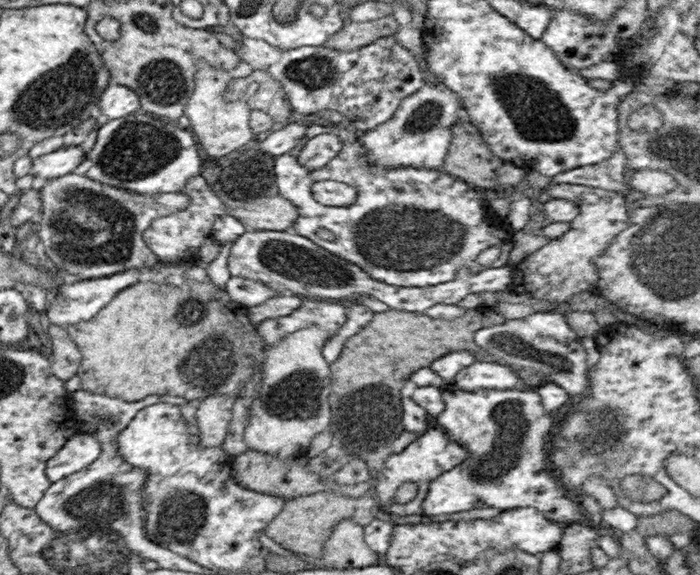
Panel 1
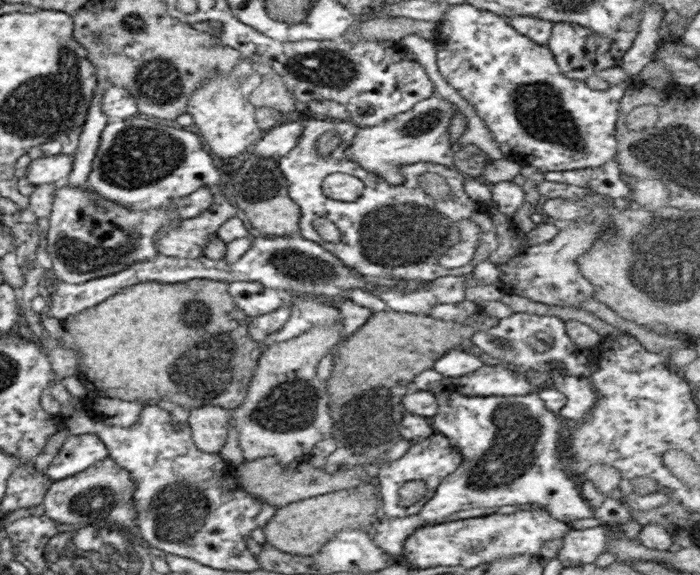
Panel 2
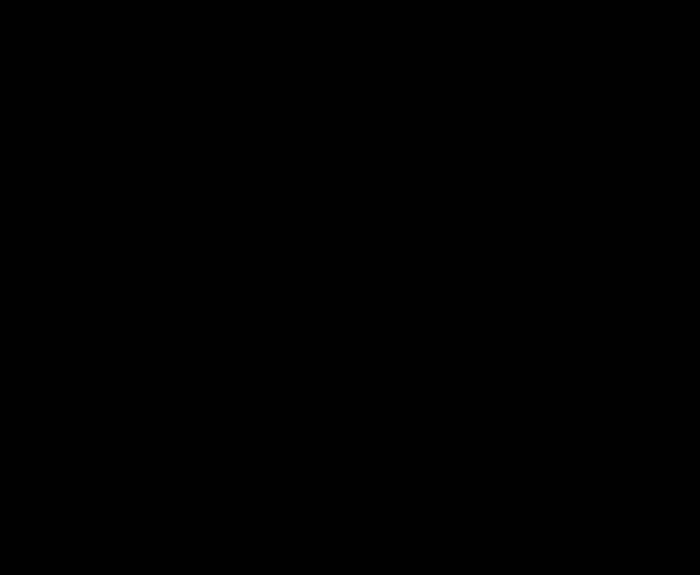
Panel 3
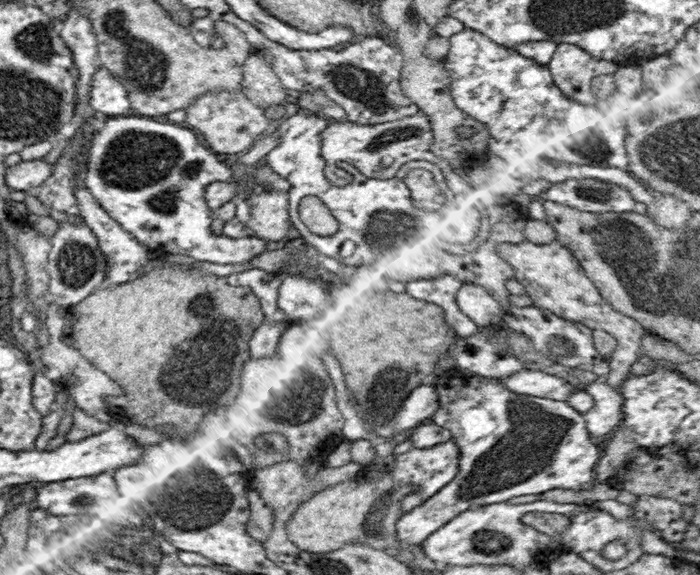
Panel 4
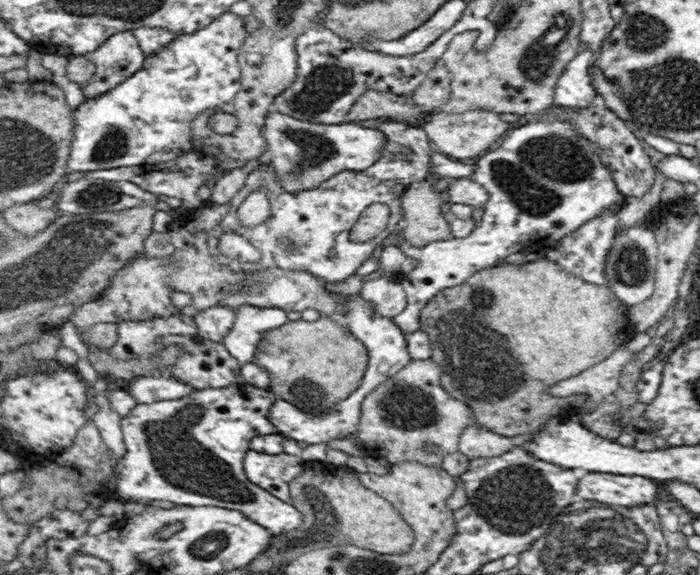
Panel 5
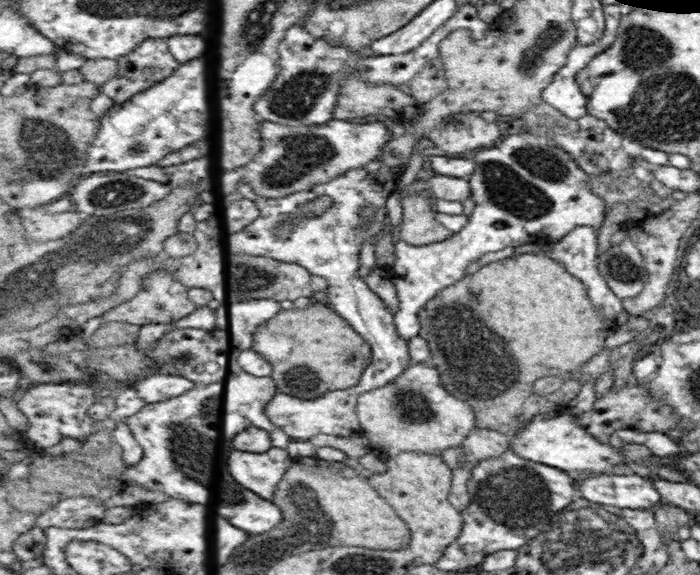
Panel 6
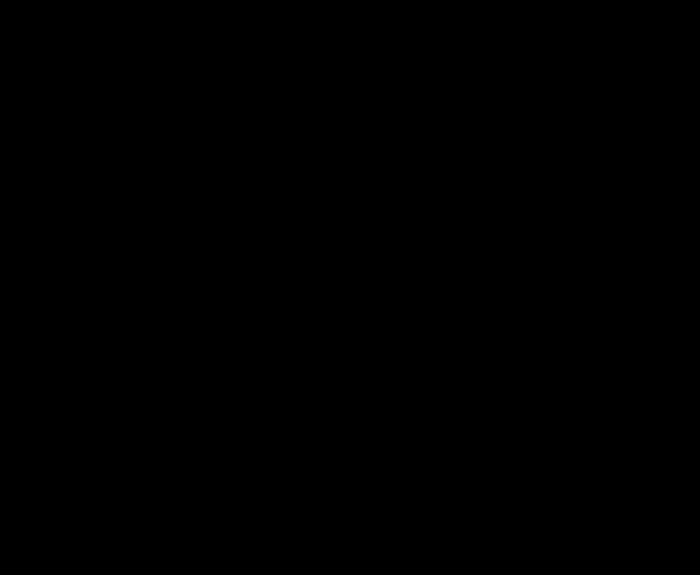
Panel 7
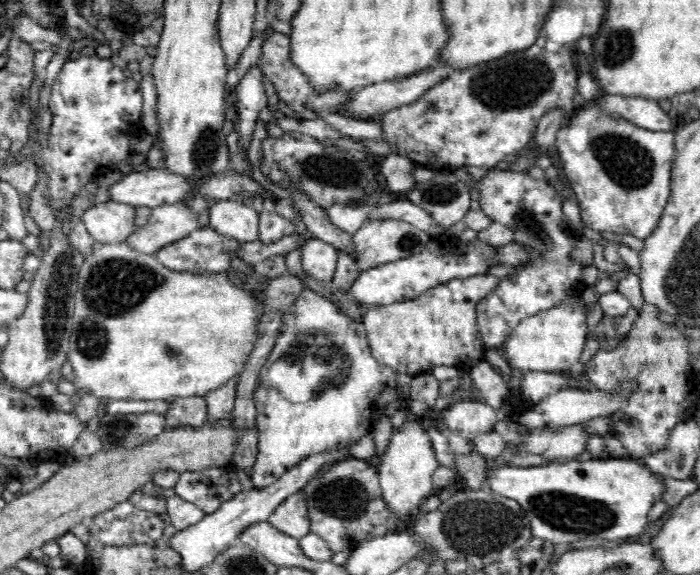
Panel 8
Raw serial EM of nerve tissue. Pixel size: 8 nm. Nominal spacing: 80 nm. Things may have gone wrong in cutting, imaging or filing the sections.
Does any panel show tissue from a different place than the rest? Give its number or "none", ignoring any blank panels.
8

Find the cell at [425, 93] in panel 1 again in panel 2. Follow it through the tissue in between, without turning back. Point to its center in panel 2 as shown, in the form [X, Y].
[421, 135]

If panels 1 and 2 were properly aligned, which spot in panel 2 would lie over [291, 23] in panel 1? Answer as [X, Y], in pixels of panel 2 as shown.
[293, 15]

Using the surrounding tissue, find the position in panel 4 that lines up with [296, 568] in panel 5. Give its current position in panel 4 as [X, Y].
[405, 573]

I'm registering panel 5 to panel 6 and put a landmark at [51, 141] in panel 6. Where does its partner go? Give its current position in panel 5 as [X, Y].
[28, 142]

